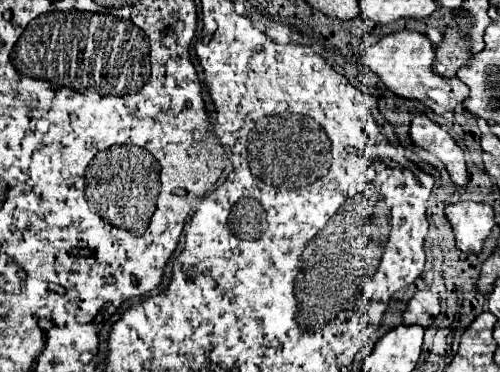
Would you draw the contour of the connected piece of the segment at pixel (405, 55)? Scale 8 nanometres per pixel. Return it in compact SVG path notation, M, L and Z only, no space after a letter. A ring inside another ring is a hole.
M398 30L398 32L386 34L380 42L370 46L370 50L366 52L366 58L368 58L366 64L370 66L370 70L376 72L394 94L422 100L436 114L446 114L468 98L468 86L462 80L442 78L432 72L434 46L426 34L412 32L412 30Z

